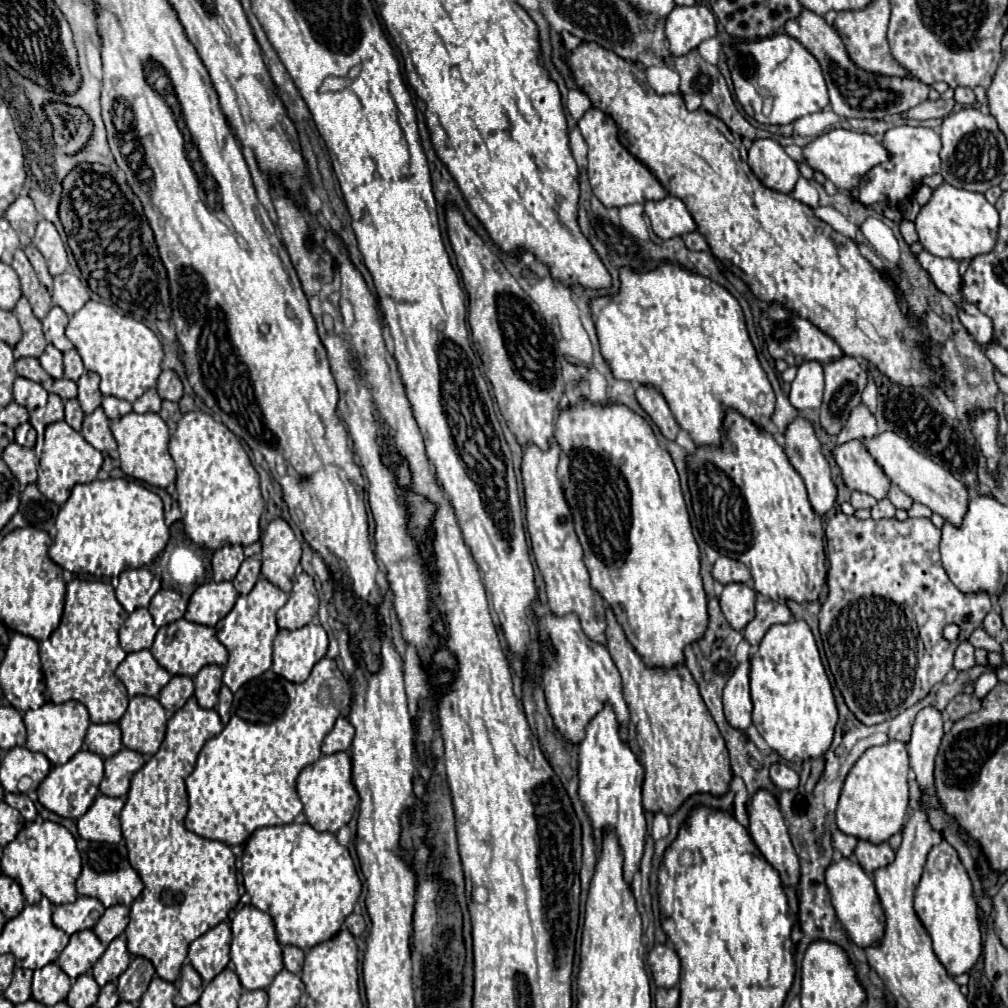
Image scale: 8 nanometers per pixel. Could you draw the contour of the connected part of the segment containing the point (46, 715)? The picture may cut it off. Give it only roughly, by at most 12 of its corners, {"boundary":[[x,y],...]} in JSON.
{"boundary":[[46,702],[26,712],[26,748],[54,766],[80,752],[86,706]]}

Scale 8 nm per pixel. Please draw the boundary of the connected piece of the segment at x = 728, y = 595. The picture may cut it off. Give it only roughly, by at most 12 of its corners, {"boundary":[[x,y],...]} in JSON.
{"boundary":[[726,584],[720,608],[734,630],[754,616],[756,592]]}

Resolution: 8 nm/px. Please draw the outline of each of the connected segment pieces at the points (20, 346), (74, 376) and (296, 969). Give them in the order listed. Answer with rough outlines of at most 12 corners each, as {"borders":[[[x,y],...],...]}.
{"borders":[[[24,296],[14,314],[20,320],[22,340],[14,358],[38,358],[46,348],[40,320]],[[76,350],[64,352],[64,378],[76,382],[86,368]],[[282,946],[286,970],[300,974],[304,950]]]}

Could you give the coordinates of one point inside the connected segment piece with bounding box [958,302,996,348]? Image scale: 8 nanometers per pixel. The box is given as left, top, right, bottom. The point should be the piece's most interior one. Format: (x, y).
(979, 325)

